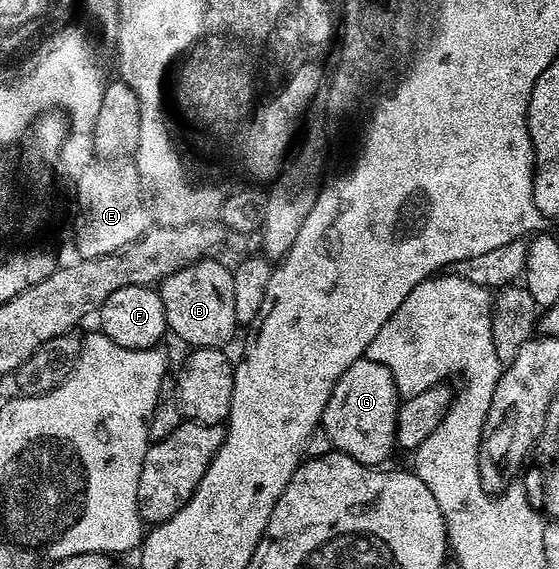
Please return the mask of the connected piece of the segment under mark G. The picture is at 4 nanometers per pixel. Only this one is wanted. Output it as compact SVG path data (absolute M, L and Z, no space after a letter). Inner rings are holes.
M369 357L360 358L335 384L331 392L331 400L327 400L327 408L321 417L320 429L327 432L333 442L333 450L351 456L364 466L380 467L397 446L397 410L399 395L397 385L379 364Z

